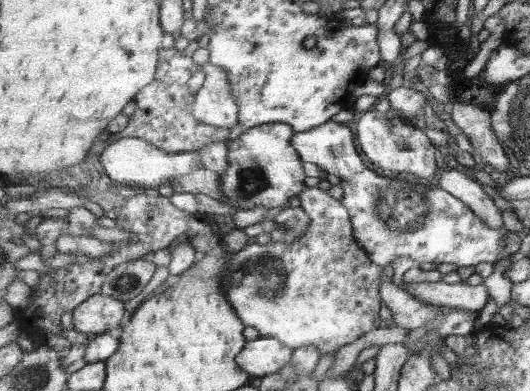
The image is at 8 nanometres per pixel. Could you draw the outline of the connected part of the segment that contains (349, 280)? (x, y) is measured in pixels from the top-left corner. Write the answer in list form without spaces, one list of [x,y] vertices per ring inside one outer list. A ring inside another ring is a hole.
[[[317,186],[306,187],[305,191],[299,196],[301,207],[311,216],[311,225],[306,232],[293,242],[269,242],[261,245],[261,243],[253,242],[246,244],[242,250],[235,252],[228,261],[228,270],[224,273],[225,294],[229,298],[229,302],[233,305],[233,310],[237,311],[237,316],[245,323],[247,327],[257,329],[261,338],[273,337],[279,339],[285,345],[291,346],[294,350],[315,346],[321,351],[321,355],[333,355],[337,353],[343,346],[355,343],[357,339],[361,339],[363,335],[367,335],[369,331],[377,329],[375,326],[375,318],[379,317],[379,309],[381,309],[382,295],[380,281],[383,280],[385,269],[372,260],[368,250],[364,248],[356,240],[354,229],[352,226],[352,216],[349,213],[348,206],[341,199],[334,199],[327,193],[327,190],[319,189]]]

